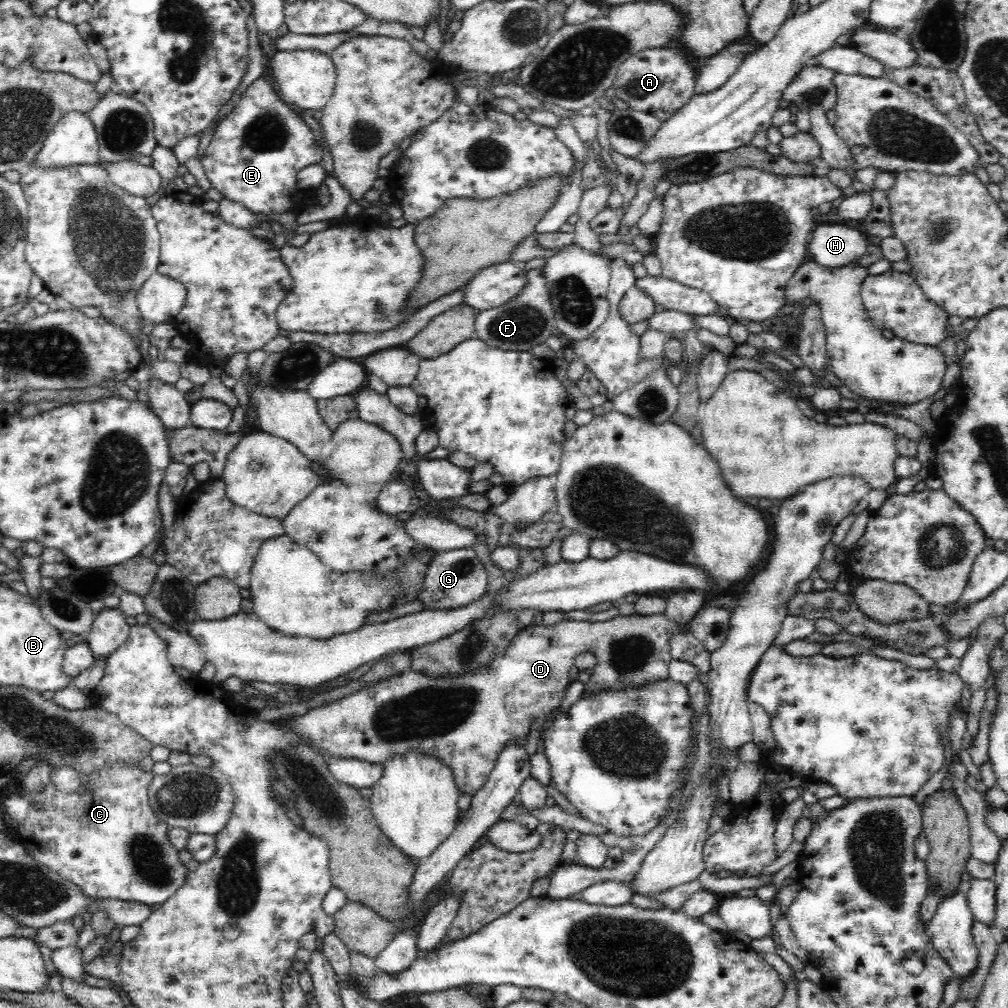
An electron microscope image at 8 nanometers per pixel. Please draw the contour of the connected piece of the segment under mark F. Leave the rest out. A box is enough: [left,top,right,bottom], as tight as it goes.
[474,270,558,352]

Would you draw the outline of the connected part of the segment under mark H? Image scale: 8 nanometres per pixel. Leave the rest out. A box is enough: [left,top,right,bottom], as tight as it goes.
[809,222,868,269]

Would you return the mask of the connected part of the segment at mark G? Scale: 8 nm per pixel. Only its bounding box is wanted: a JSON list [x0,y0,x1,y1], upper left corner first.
[418,547,488,610]

